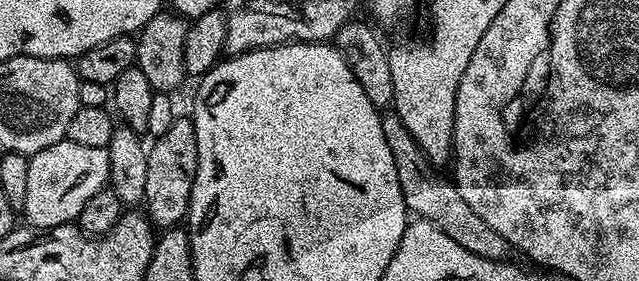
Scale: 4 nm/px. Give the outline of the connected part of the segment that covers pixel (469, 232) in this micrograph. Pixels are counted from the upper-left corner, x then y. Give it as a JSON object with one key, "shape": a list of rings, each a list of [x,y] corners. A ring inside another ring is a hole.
{"shape":[[[394,114],[383,116],[383,129],[385,130],[385,142],[389,142],[389,150],[393,153],[393,166],[397,166],[397,182],[401,182],[401,194],[407,207],[408,213],[414,214],[418,219],[433,222],[453,242],[465,246],[473,254],[490,260],[507,260],[512,255],[511,244],[493,226],[487,225],[482,218],[461,198],[454,179],[442,176],[442,171],[437,170],[436,165],[429,162],[429,158],[417,146],[413,134],[405,130],[405,122]]]}

